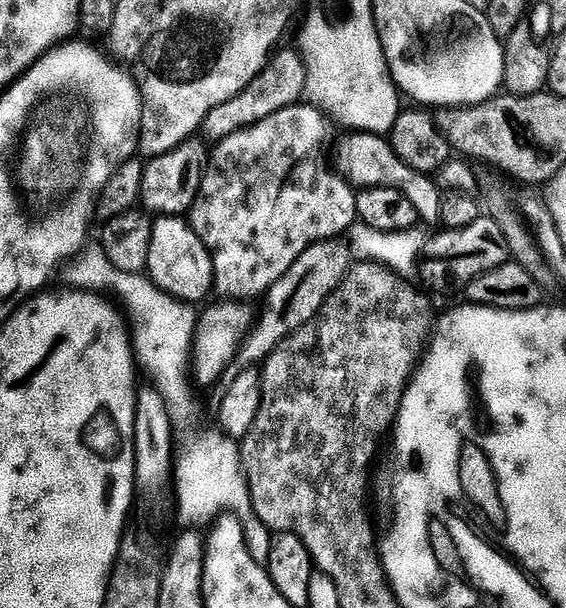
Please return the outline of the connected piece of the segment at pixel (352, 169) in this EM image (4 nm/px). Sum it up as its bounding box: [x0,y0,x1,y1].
[336,132,442,224]

